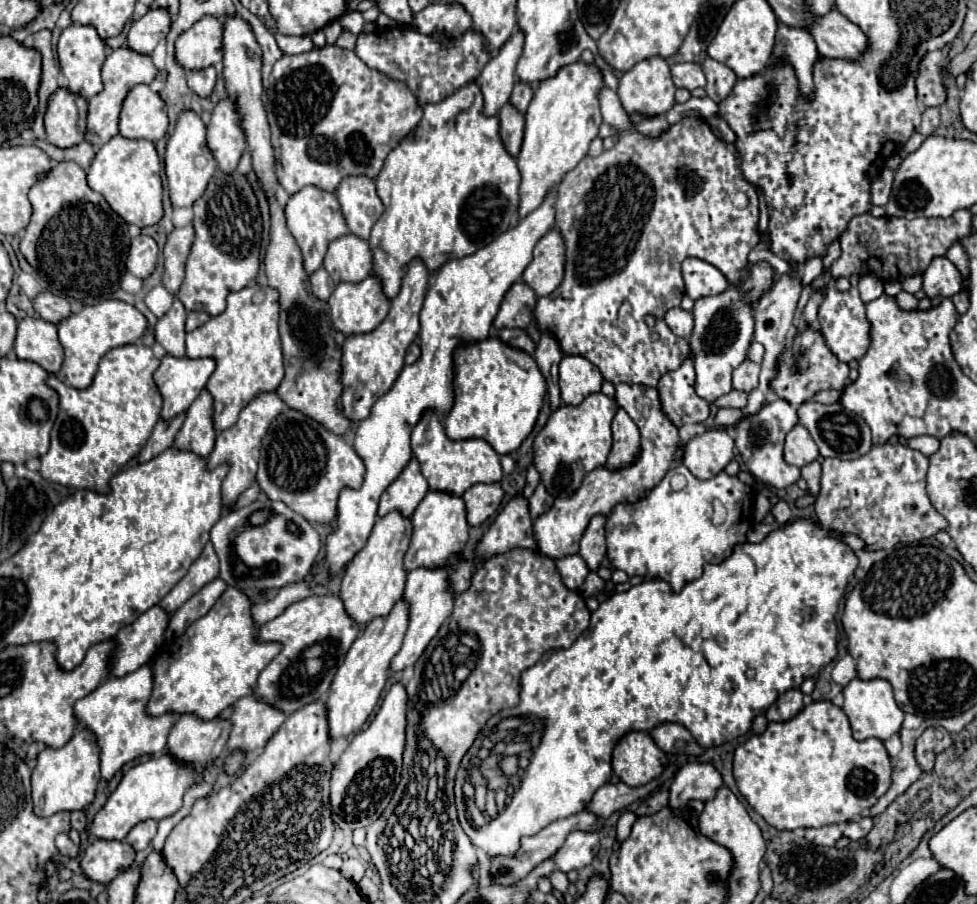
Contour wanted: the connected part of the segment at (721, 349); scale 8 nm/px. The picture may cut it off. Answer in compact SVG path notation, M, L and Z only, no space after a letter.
M749 263L749 277L745 277L745 281L741 281L739 285L731 285L729 291L717 297L703 297L695 301L695 329L689 339L691 353L695 355L695 391L709 403L715 403L725 393L731 393L731 373L741 361L745 361L747 349L753 341L753 317L749 311L749 303L763 297L765 289L773 283L775 269L769 263Z

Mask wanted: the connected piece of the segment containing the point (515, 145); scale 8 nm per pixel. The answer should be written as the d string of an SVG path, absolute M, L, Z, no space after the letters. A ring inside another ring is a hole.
M509 103L499 111L499 135L501 135L501 141L507 149L507 153L511 157L517 157L519 155L519 149L521 149L521 141L523 141L523 125L525 125L525 119L521 113L517 113L517 109L513 109Z

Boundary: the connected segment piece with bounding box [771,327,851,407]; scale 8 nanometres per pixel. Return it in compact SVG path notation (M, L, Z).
M805 327L801 333L795 335L791 351L787 351L779 361L779 373L771 383L771 389L785 401L789 401L793 407L799 407L801 403L809 401L815 393L823 389L837 389L843 391L845 385L849 385L849 367L847 363L837 361L829 347L825 345L821 333L817 327Z

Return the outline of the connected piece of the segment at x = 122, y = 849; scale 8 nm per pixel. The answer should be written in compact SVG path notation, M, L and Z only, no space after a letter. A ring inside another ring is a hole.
M93 841L81 855L81 873L95 881L107 885L117 873L131 867L135 861L135 851L125 845L125 841Z

